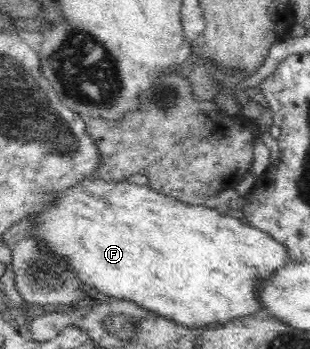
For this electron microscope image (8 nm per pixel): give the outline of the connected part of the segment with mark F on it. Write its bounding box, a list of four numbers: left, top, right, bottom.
[30,176,292,329]

